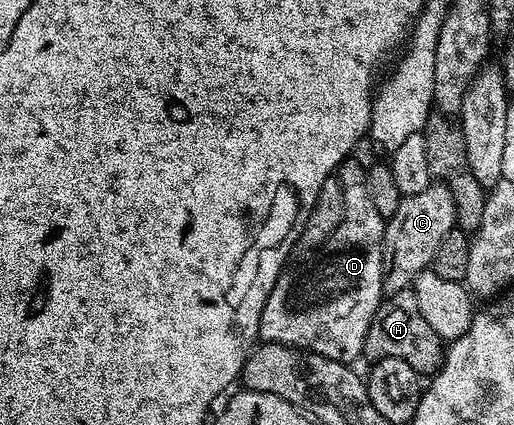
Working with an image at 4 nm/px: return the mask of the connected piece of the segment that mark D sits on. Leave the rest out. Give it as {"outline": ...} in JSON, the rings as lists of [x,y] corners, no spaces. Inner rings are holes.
{"outline":[[[348,158],[340,165],[338,179],[344,188],[342,222],[338,222],[338,230],[330,234],[322,251],[311,261],[312,268],[280,273],[272,293],[266,298],[266,306],[262,306],[261,341],[317,352],[320,356],[347,365],[356,362],[352,360],[361,359],[370,322],[386,296],[386,220],[378,214],[366,190],[365,171],[365,165],[360,165],[356,158]]]}

